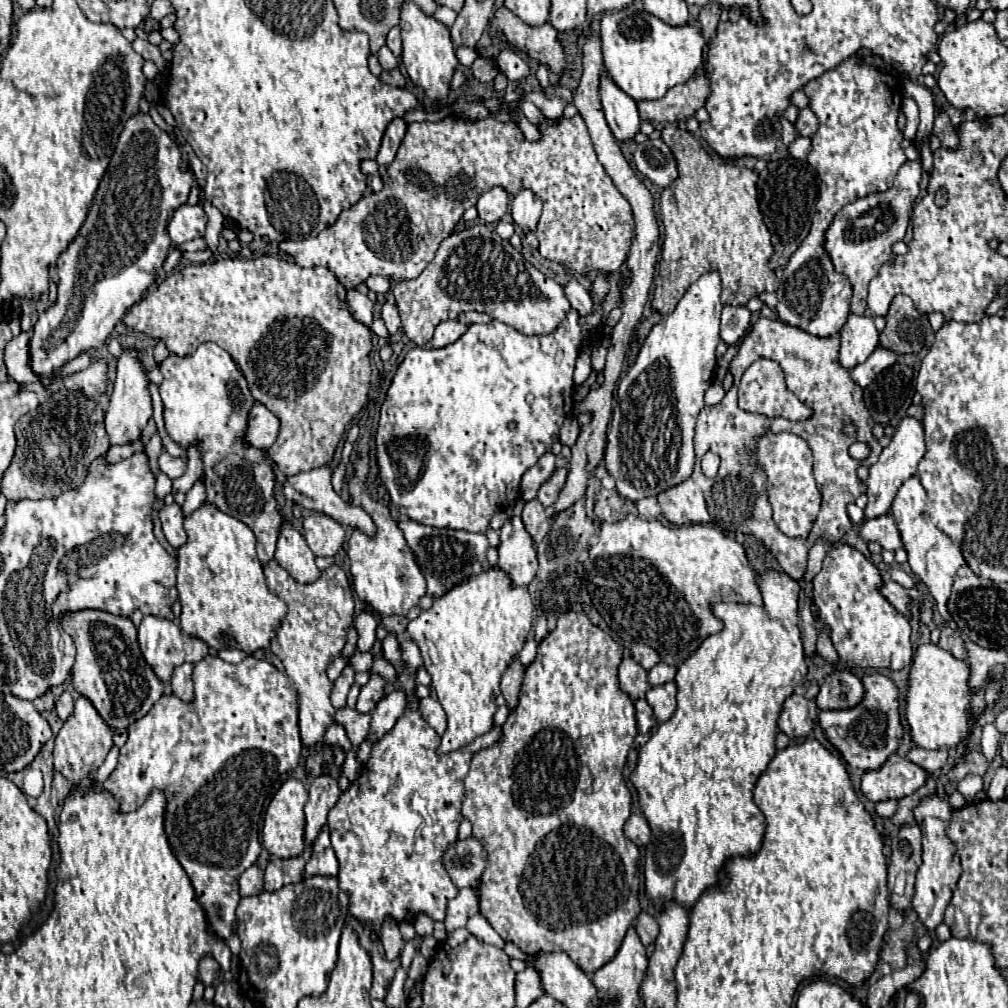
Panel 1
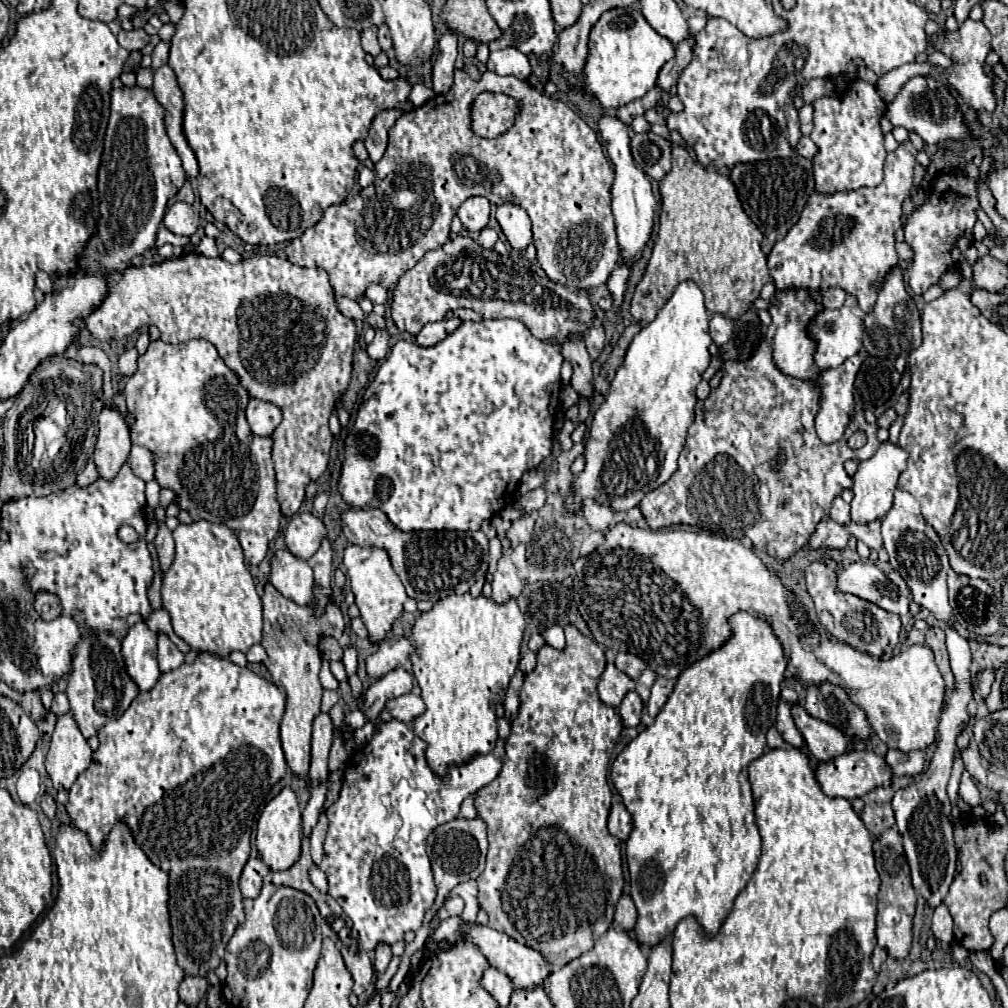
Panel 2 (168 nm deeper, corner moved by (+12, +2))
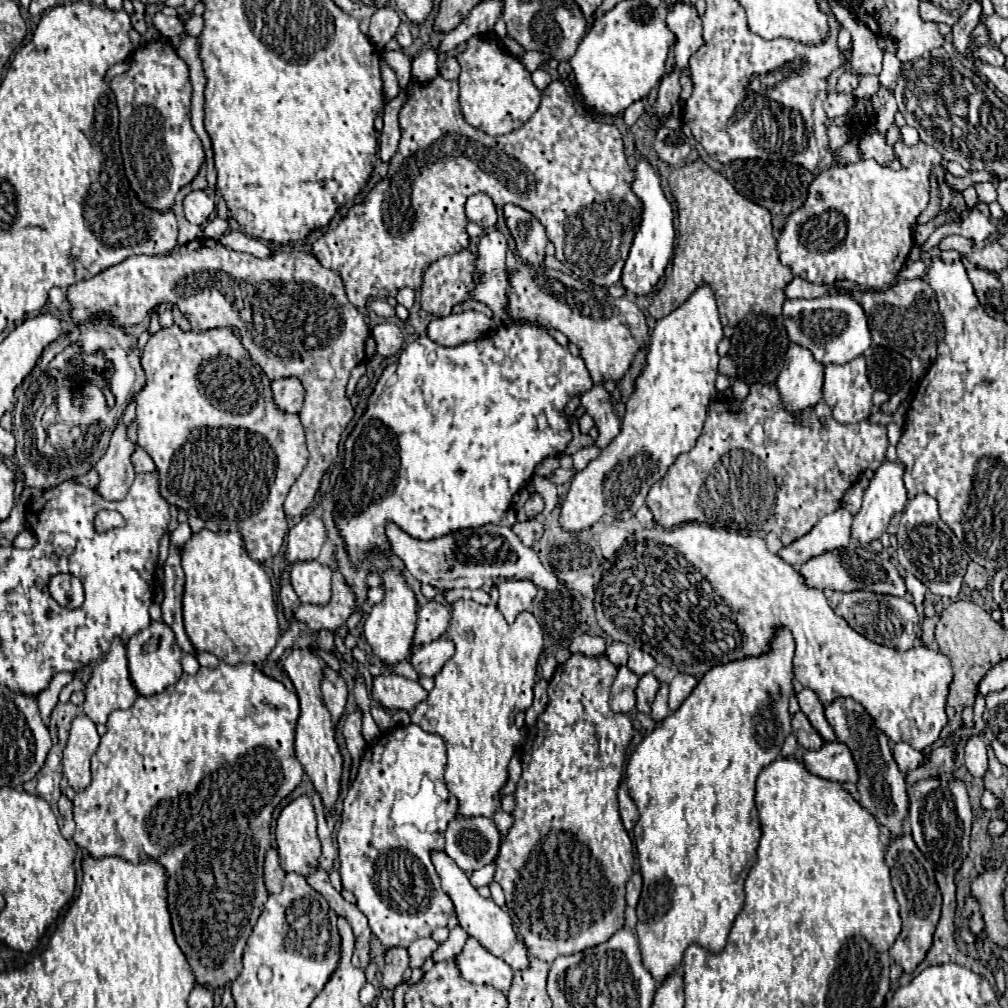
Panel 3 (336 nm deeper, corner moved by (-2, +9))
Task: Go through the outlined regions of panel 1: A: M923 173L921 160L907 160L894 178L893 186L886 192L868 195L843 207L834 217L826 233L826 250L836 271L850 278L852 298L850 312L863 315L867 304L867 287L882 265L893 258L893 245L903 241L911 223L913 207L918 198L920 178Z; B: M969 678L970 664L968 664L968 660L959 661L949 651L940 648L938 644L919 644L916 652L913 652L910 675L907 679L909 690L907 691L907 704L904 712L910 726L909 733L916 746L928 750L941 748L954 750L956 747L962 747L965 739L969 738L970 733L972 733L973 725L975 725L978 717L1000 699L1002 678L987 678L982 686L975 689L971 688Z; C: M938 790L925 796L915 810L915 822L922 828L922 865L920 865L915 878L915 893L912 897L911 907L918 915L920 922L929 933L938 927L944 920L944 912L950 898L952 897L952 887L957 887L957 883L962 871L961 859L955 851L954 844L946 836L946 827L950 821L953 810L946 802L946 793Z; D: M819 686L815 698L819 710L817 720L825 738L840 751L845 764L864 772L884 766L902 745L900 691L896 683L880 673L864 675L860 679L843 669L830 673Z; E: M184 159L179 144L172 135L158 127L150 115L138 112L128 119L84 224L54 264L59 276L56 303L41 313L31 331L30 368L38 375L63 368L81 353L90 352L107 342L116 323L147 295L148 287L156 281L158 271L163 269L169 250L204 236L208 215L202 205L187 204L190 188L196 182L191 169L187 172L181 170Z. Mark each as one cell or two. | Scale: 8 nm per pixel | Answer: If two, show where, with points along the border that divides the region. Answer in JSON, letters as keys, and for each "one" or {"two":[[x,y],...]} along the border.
{"A":"one","B":"one","C":"one","D":{"two":[[862,679],[863,695],[854,706],[819,710]]},"E":{"two":[[186,204],[182,204],[171,215],[167,223],[166,231],[172,246]]}}

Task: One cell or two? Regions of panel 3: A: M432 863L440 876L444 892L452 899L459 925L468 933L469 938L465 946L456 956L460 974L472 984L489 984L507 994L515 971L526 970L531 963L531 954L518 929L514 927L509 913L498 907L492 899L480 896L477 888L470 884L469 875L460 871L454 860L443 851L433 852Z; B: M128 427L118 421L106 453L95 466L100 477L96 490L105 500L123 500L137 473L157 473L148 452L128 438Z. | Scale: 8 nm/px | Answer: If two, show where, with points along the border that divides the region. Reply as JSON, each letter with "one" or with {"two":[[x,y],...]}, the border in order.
{"A":{"two":[[469,937],[474,938],[494,955],[497,955],[514,971]]},"B":{"two":[[137,447],[131,454],[131,463],[136,473]]}}

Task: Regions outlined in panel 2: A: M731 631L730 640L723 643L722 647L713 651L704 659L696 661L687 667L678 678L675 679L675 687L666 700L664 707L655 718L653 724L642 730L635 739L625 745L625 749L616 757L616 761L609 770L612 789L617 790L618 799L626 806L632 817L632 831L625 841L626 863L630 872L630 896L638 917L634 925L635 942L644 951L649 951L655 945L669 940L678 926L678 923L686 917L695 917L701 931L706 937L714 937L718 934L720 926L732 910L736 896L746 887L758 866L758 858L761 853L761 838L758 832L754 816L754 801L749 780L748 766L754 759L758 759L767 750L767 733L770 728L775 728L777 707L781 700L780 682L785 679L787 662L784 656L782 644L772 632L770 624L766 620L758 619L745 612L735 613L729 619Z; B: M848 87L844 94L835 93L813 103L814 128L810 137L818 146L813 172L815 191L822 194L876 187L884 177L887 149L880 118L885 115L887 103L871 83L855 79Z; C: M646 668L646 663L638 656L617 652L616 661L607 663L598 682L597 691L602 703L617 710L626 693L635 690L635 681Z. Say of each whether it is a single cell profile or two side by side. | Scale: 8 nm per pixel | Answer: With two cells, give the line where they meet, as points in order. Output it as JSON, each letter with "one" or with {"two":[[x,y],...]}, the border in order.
{"A":"one","B":"one","C":{"two":[[615,662],[614,664],[634,682]]}}

